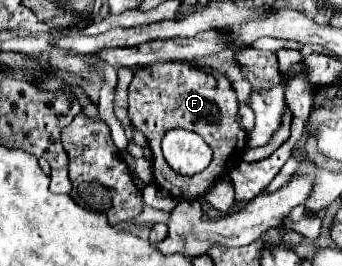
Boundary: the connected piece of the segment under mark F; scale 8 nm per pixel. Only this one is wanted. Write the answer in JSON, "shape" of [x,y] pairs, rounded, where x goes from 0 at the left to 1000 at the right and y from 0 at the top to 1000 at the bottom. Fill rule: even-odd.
{"shape":[[[447,237],[401,259],[377,320],[377,447],[389,477],[424,508],[436,560],[447,568],[447,658],[459,703],[500,726],[512,748],[547,748],[547,711],[570,711],[570,688],[617,688],[629,658],[670,635],[705,583],[699,530],[722,530],[722,500],[699,470],[693,410],[699,387],[681,312],[652,282],[617,289],[547,237]],[[494,485],[570,492],[623,560],[623,605],[594,650],[535,665],[500,635],[477,635],[471,523]]]}

